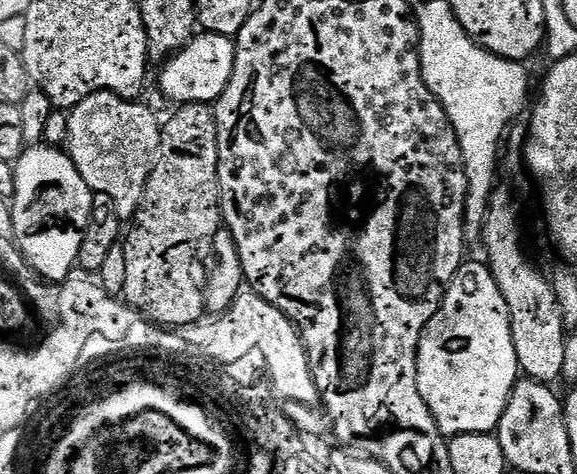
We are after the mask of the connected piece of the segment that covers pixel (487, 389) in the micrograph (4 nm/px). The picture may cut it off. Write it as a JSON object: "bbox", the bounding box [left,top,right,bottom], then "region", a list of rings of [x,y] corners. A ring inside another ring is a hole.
{"bbox":[418,258,520,438],"region":[[[478,258],[470,259],[463,263],[462,267],[458,269],[458,275],[448,285],[446,297],[443,298],[442,305],[438,308],[438,313],[428,322],[428,326],[423,330],[422,337],[418,343],[418,389],[420,390],[420,398],[424,398],[432,418],[436,422],[436,426],[441,430],[442,435],[447,438],[453,438],[460,434],[493,433],[497,429],[504,410],[508,406],[512,390],[520,379],[516,346],[512,342],[512,326],[510,325],[508,306],[504,302],[504,294],[500,294],[500,286],[496,286],[496,278],[490,272],[489,267],[481,259],[479,259],[480,261],[478,261]]]}

